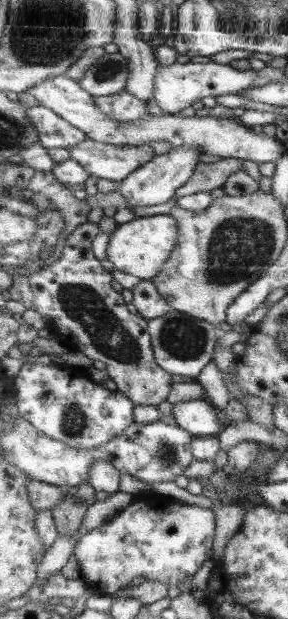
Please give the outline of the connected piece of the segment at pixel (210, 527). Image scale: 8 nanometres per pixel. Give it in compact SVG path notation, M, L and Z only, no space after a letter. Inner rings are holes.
M165 496L156 497L156 505L152 501L135 501L108 523L82 536L77 543L75 557L80 565L81 576L95 595L111 596L118 589L137 586L145 580L159 581L174 587L188 577L194 577L205 565L209 551L214 549L216 534L217 514L212 509L180 504Z

